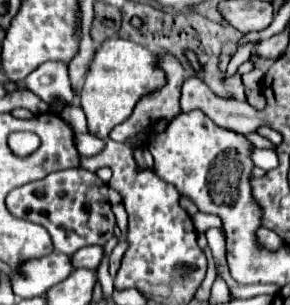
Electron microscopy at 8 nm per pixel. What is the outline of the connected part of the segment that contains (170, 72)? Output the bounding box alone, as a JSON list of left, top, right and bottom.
[109,55,184,143]

